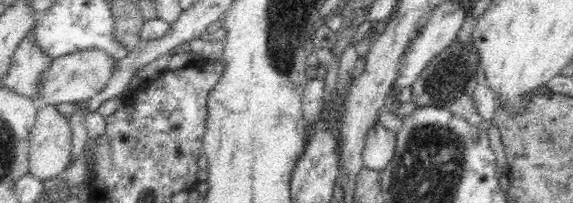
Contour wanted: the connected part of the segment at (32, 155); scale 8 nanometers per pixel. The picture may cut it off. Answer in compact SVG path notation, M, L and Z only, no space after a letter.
M42 105L29 135L28 172L40 181L55 178L70 165L71 127L55 105Z

